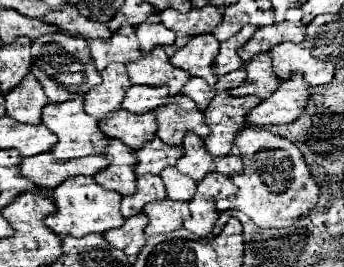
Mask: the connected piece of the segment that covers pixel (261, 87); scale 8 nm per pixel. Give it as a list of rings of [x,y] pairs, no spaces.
[[[268,53],[256,55],[246,65],[246,73],[248,73],[248,81],[230,91],[234,97],[256,95],[260,99],[268,99],[268,95],[272,95],[272,91],[276,91],[276,87],[280,85],[280,79],[274,75],[272,59]]]

